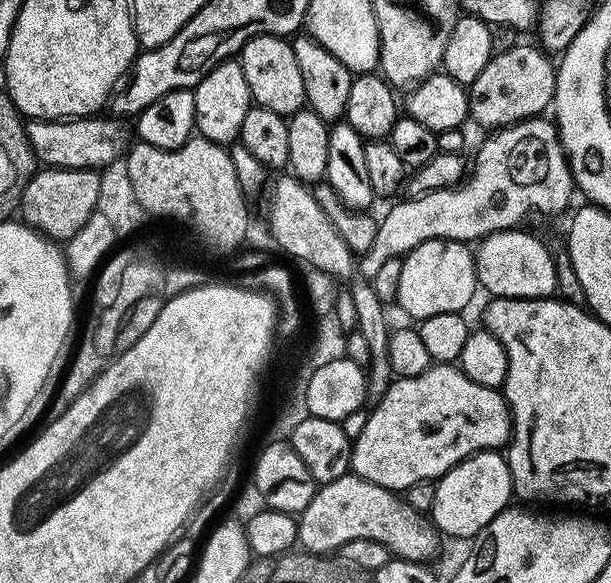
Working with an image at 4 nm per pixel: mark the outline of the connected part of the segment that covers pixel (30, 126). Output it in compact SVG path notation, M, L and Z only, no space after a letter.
M81 116L70 120L33 120L26 125L27 138L37 161L50 168L69 168L70 170L104 170L107 164L121 159L125 151L124 128L119 119Z

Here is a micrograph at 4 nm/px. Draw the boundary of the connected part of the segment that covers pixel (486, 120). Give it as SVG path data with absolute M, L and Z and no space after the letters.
M535 43L520 44L517 48L493 54L482 74L478 74L467 89L471 123L481 124L487 130L497 130L539 117L544 112L543 108L553 103L556 94L557 65L548 59L549 53Z

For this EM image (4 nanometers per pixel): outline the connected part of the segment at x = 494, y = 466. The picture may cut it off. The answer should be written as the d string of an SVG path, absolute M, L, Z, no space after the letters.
M496 450L479 452L458 462L458 466L454 466L435 481L435 485L436 493L430 519L445 537L476 537L498 513L509 507L514 496L507 459Z

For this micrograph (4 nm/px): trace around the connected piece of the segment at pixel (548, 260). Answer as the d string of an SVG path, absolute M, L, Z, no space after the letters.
M515 228L490 233L475 245L476 278L489 297L517 296L523 300L539 300L553 295L556 288L556 264L548 248L536 236Z

